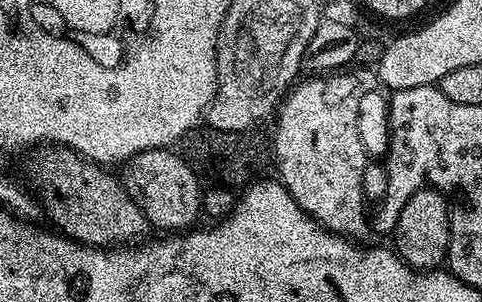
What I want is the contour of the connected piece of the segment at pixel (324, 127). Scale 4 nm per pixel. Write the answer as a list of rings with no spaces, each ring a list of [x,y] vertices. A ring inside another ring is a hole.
[[[357,71],[355,74],[345,72],[342,79],[324,80],[320,75],[316,78],[305,78],[309,79],[305,81],[302,79],[280,105],[275,116],[277,133],[271,136],[271,152],[276,157],[275,168],[277,164],[278,170],[281,171],[279,173],[281,183],[312,220],[317,220],[324,228],[346,238],[361,238],[357,236],[363,235],[368,228],[371,228],[370,221],[369,224],[365,221],[367,153],[359,138],[356,118],[359,100],[368,92],[374,91],[373,77],[367,71]]]

